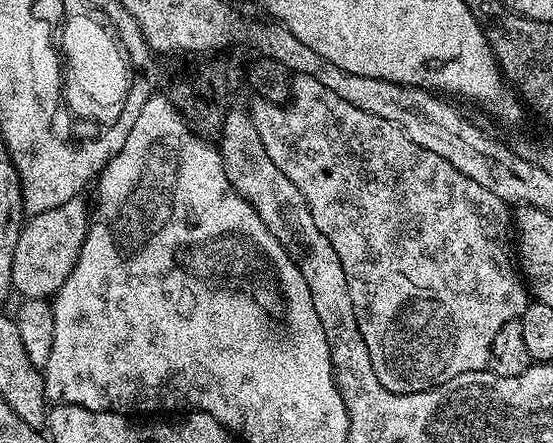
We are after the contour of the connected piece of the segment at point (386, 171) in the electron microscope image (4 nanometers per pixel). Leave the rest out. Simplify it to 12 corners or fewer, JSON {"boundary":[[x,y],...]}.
{"boundary":[[298,73],[248,106],[392,393],[531,300],[510,206]]}

